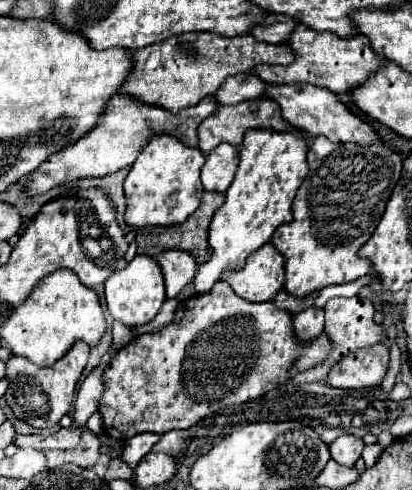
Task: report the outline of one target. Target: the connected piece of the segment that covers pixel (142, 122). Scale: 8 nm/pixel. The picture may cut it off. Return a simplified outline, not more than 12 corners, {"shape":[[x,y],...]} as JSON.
{"shape":[[115,94],[99,124],[51,154],[25,190],[41,194],[131,166],[155,134],[197,146],[215,98],[177,112]]}

